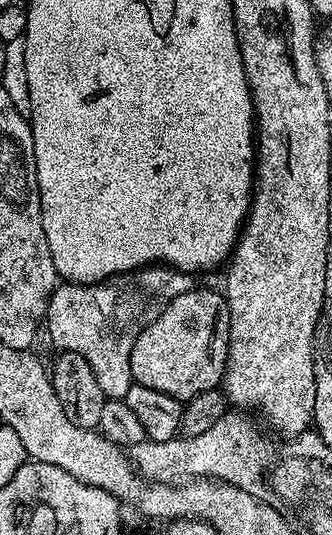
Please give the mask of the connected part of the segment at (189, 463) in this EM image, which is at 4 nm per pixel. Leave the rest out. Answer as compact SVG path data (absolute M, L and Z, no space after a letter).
M226 413L218 421L214 421L213 427L206 429L206 433L185 435L157 443L151 441L139 443L134 449L134 467L143 478L155 483L175 484L177 481L184 481L189 477L203 477L241 487L243 491L252 491L255 483L260 483L263 479L265 482L266 472L270 467L270 459L268 463L267 455L267 437L252 425L246 416Z

